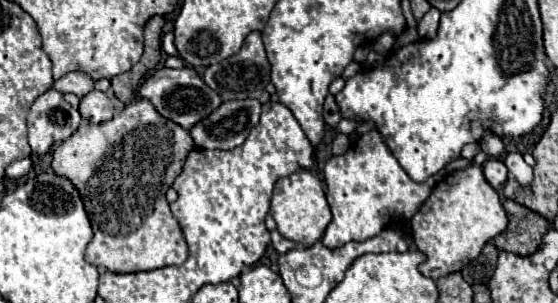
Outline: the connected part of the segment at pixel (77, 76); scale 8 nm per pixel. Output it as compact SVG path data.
M66 73L54 83L54 89L60 93L74 93L78 97L84 97L92 91L92 83L92 77L88 77L86 73Z

